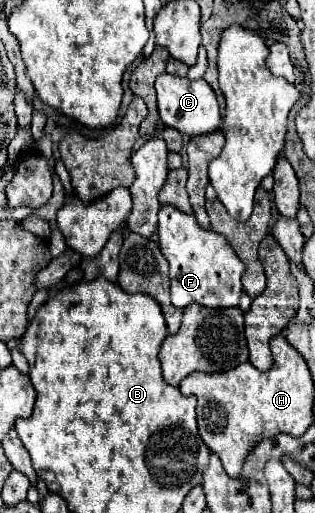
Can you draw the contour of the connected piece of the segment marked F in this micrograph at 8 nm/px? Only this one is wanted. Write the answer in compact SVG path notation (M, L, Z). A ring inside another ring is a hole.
M162 205L158 211L158 243L170 263L170 297L172 305L184 309L190 303L204 307L236 307L242 295L240 277L244 263L230 243L212 229L202 229L194 215L182 213L174 205Z

